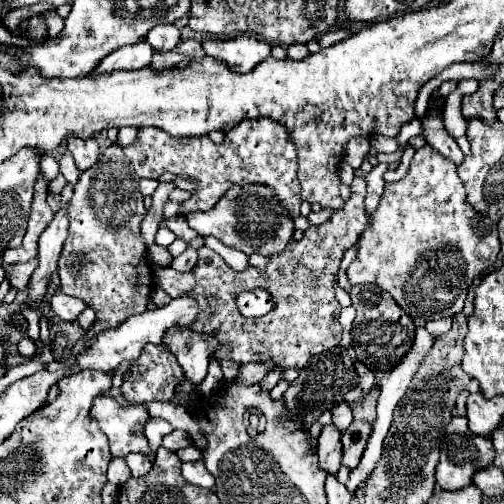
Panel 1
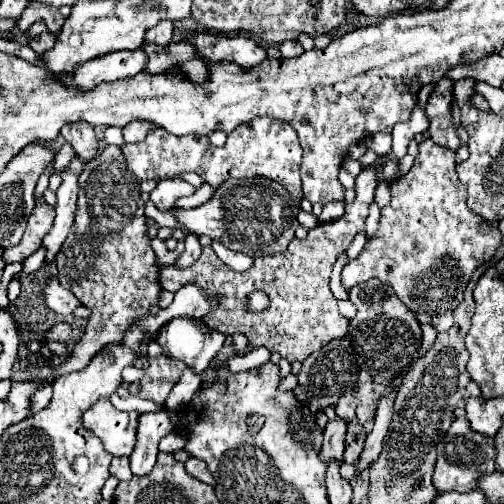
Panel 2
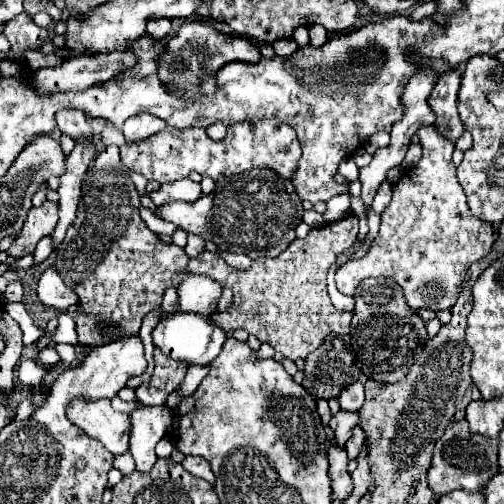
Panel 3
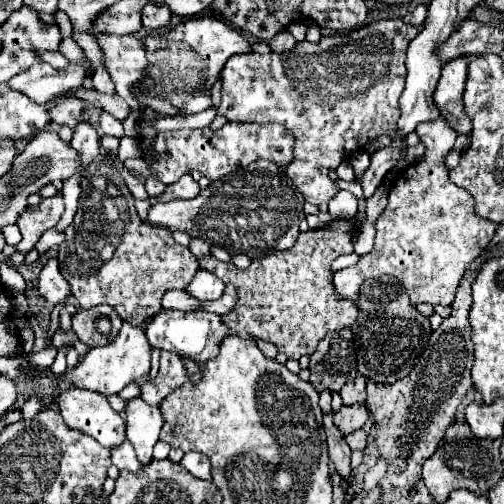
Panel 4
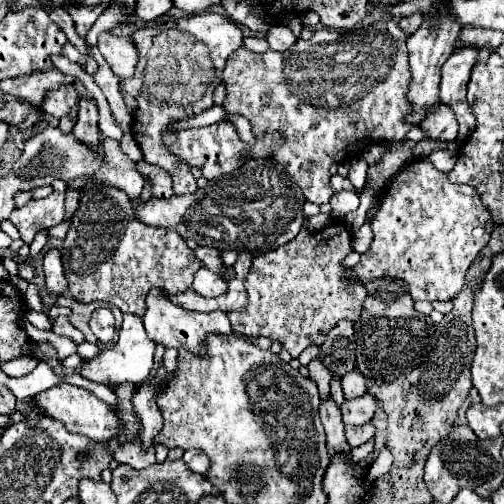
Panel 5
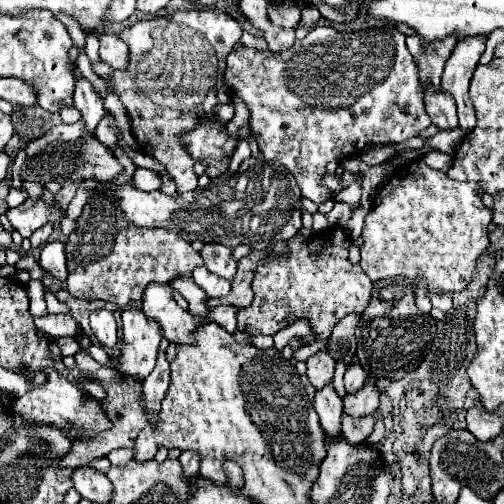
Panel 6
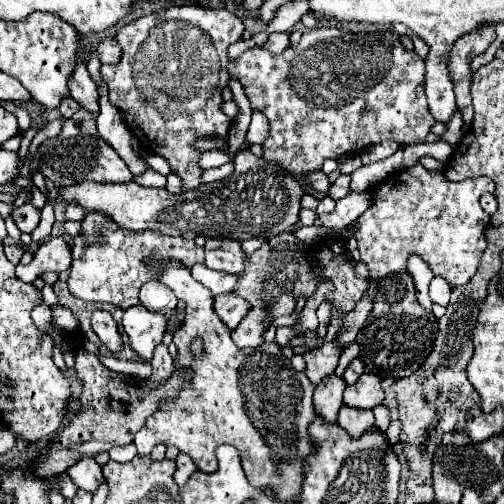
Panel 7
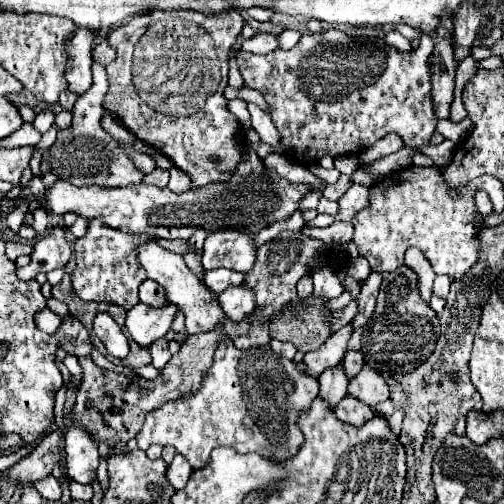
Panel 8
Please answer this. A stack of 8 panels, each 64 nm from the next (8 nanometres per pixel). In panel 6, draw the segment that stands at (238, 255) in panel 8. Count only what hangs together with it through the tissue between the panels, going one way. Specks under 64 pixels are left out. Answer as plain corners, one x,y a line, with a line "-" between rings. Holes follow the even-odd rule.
204,244
204,248
200,250
204,264
210,272
232,280
236,274
236,264
238,260
234,260
232,256
232,248
224,246
224,244

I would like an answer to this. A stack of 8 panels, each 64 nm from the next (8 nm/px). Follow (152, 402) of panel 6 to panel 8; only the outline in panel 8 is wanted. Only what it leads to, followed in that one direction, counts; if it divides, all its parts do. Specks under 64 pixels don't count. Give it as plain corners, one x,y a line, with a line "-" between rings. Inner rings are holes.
166,338
156,340
156,344
152,344
152,348
150,348
150,354
152,354
152,364
154,364
158,370
162,370
162,368
166,366
168,358
172,356
172,354
168,352
168,340
166,340

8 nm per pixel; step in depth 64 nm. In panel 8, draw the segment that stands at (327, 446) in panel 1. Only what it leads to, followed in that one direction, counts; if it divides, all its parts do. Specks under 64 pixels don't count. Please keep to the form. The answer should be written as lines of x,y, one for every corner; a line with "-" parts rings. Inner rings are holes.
364,366
360,370
360,374
356,374
350,380
348,394
360,398
368,406
376,406
376,404
390,398
390,390
388,390
388,384
382,378
382,374
376,372
374,368
368,368
368,366

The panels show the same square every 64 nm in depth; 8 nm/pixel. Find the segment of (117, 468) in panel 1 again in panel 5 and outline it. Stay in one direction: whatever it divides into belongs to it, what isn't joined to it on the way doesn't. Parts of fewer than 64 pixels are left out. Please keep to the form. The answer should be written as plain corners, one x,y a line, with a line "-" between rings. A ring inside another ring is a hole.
124,442
124,444
115,445
112,448
112,456
120,464
130,464
132,468
146,468
146,464
154,464
154,444
144,450
140,442

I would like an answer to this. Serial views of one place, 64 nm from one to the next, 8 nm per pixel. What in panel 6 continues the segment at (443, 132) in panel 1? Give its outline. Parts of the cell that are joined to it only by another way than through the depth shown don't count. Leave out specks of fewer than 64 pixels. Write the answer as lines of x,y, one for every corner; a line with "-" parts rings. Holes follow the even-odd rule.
468,36
462,38
452,56
446,60
444,74
442,74
442,86
446,92
450,92
456,100
458,106
458,118
460,118
460,128
464,132
470,132
476,126
476,116
474,116
474,106
468,96
468,86
472,80
472,72
478,64
478,58
486,50
486,38
488,36

